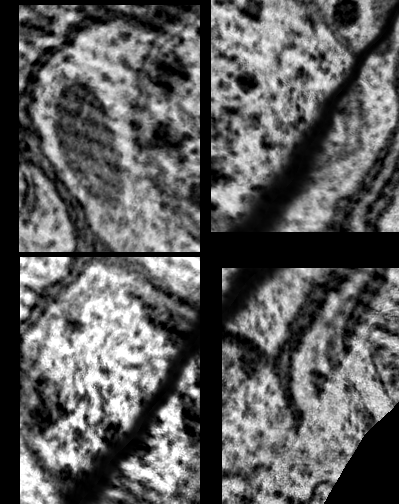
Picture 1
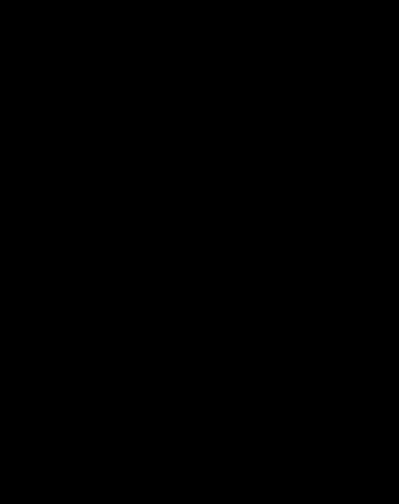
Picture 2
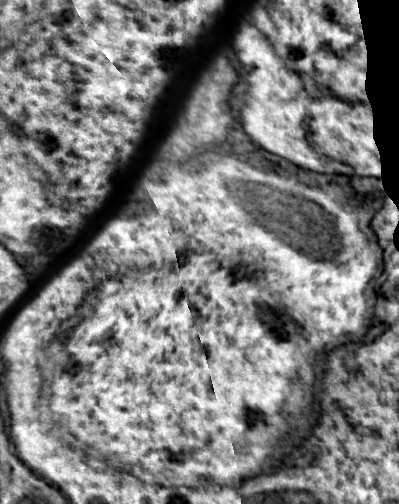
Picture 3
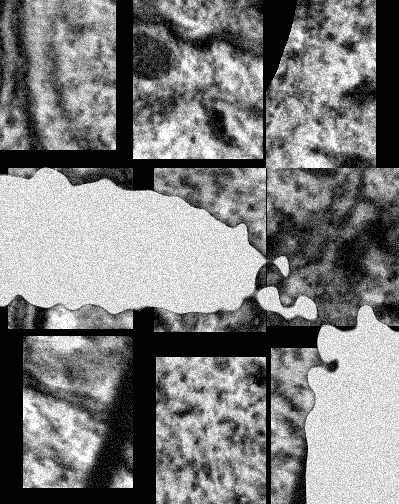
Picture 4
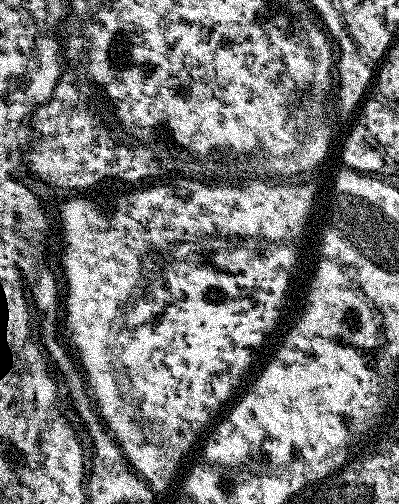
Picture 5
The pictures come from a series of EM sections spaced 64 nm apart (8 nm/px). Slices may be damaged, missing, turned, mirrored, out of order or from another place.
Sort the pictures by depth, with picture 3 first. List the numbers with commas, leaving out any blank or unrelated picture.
3, 1, 5, 4

